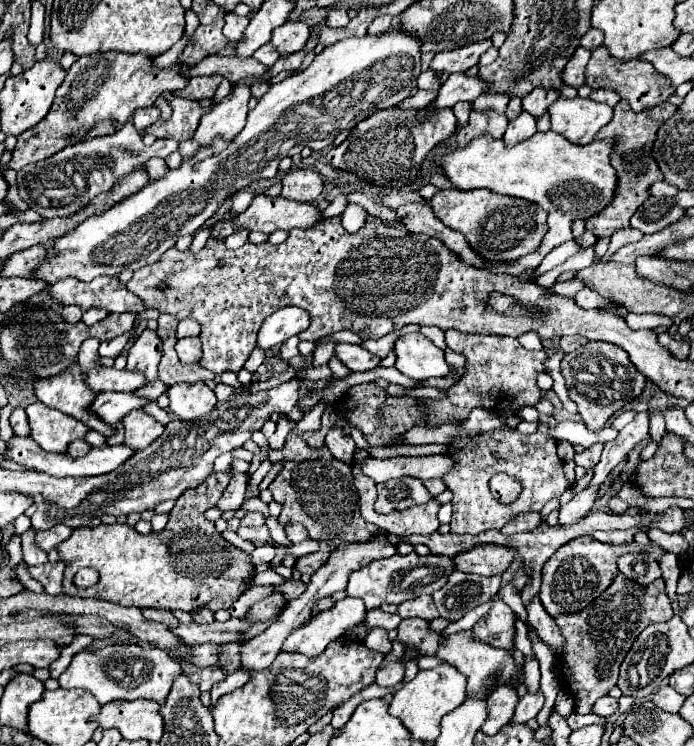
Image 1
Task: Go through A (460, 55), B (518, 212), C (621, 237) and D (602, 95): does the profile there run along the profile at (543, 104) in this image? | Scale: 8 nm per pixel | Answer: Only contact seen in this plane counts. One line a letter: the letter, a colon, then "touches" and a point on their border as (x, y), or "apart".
A: apart
B: apart
C: apart
D: apart

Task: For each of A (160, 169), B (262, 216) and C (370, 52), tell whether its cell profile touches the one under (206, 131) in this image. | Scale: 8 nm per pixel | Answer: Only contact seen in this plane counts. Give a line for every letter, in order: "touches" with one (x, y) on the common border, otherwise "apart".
A: apart
B: apart
C: touches (232, 138)

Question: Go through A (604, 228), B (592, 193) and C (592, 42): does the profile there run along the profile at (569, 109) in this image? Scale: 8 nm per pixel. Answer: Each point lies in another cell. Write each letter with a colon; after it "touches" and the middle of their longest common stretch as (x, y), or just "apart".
A: touches (604, 124)
B: touches (570, 141)
C: apart

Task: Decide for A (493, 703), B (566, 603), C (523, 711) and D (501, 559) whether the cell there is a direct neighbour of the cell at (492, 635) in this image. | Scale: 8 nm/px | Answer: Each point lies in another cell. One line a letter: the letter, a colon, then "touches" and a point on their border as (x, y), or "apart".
A: apart
B: apart
C: apart
D: apart

